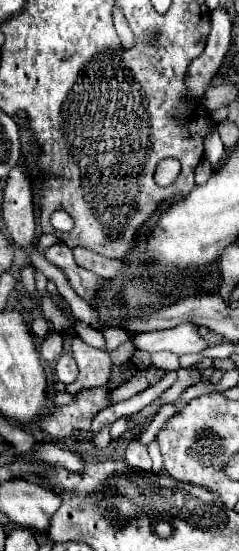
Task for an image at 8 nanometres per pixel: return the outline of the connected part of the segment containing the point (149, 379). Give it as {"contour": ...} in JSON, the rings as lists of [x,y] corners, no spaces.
{"contour":[[[154,366],[146,368],[146,370],[138,370],[126,384],[122,384],[120,388],[116,388],[112,394],[110,394],[110,400],[112,402],[122,402],[122,400],[128,400],[130,396],[146,390],[148,386],[156,384],[158,380],[162,380],[162,376],[166,374],[166,370],[158,370]]]}

